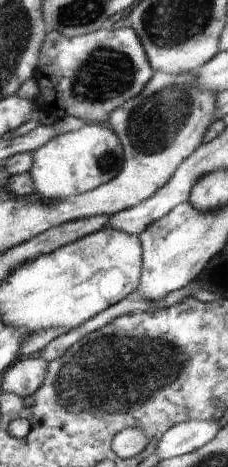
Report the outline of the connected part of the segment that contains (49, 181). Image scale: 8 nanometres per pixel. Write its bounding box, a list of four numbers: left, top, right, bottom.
[29,123,124,202]

